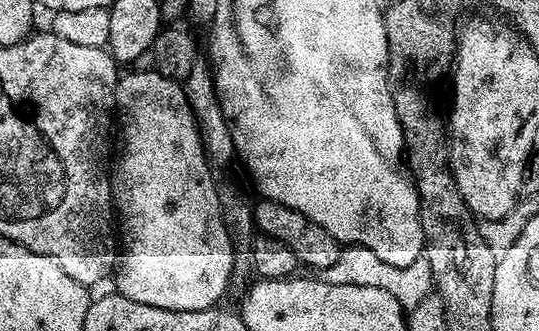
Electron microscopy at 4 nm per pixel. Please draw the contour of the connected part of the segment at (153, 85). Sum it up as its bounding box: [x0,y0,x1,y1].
[109,72,235,311]

